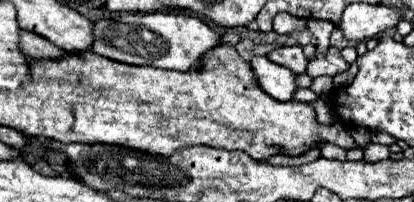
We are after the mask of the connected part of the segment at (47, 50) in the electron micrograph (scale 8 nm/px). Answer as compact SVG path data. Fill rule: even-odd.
M20 30L20 40L18 40L20 50L28 56L28 58L38 58L38 60L48 60L48 58L60 58L64 52L52 44L50 40L46 40L44 36L36 34L36 32L28 32L28 30Z

